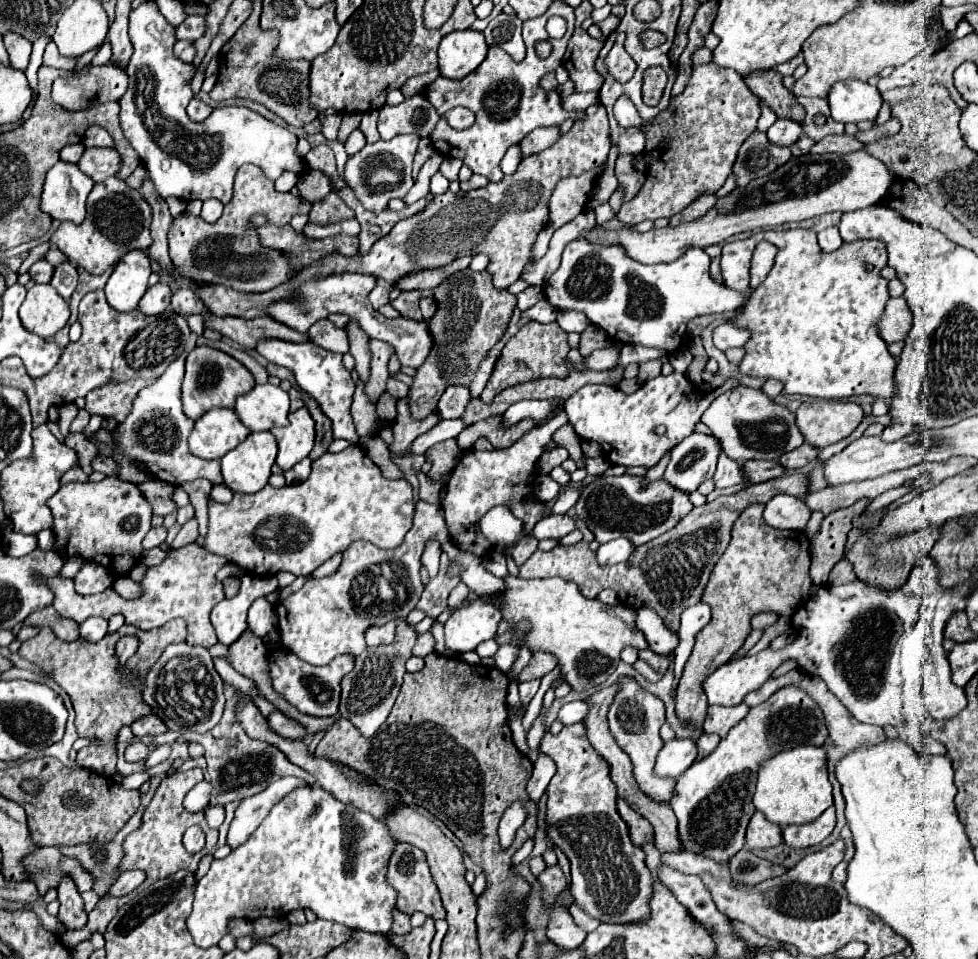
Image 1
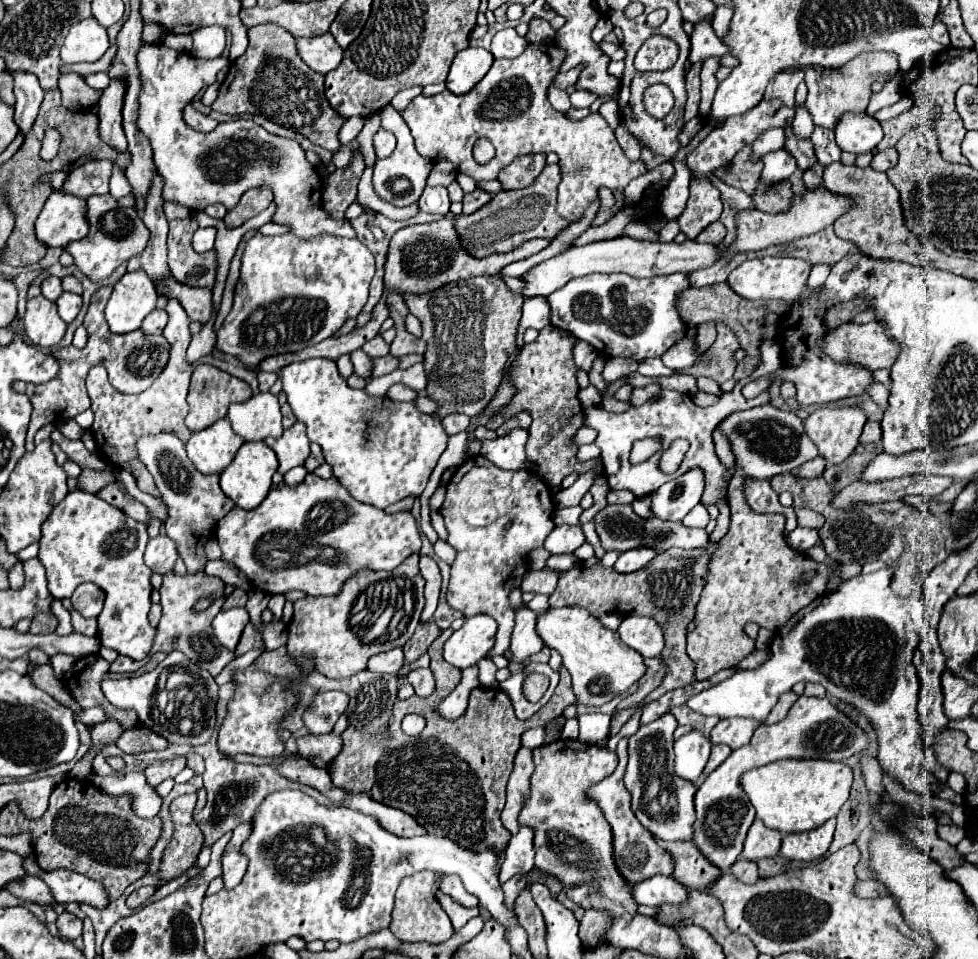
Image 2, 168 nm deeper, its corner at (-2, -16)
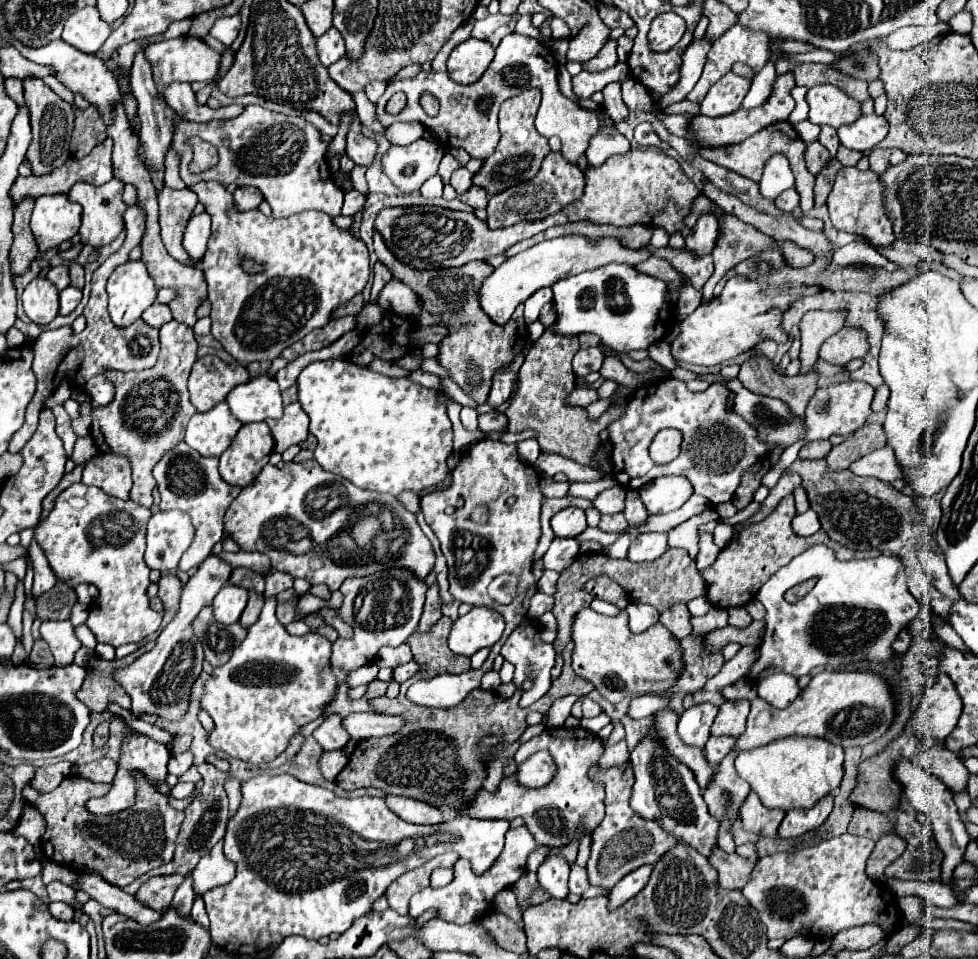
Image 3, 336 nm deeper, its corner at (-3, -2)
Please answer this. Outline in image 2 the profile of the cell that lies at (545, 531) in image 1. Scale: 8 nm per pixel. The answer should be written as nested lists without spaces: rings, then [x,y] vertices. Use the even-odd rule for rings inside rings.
[[[556,526],[548,534],[544,548],[550,554],[566,554],[566,552],[574,552],[582,544],[584,544],[584,532],[580,526]]]

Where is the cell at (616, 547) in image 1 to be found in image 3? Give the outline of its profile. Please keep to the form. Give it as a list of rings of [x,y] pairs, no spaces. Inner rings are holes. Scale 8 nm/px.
[[[645,532],[637,534],[629,546],[627,558],[631,562],[649,562],[659,558],[667,550],[667,536],[659,532]]]

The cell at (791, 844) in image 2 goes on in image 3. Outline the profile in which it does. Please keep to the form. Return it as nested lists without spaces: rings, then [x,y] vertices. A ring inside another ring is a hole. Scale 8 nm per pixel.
[[[833,796],[821,798],[809,810],[789,810],[779,826],[779,838],[797,838],[809,830],[817,830],[833,810]]]

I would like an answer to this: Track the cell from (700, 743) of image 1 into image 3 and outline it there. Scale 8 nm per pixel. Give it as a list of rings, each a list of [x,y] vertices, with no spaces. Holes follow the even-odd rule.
[[[711,736],[705,744],[705,758],[709,764],[719,764],[725,754],[733,748],[735,740],[731,736]]]

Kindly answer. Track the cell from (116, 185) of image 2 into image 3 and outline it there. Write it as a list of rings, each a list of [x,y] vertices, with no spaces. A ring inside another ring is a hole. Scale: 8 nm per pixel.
[[[139,202],[129,206],[125,212],[125,232],[127,232],[127,238],[125,238],[123,246],[93,272],[91,296],[89,296],[89,302],[83,310],[83,314],[87,318],[87,328],[81,334],[75,334],[71,330],[71,326],[57,328],[57,330],[45,330],[35,340],[35,344],[33,344],[33,350],[35,350],[33,372],[37,376],[37,392],[33,396],[33,402],[29,402],[29,406],[27,406],[25,424],[21,426],[21,430],[17,430],[17,434],[13,436],[13,442],[9,444],[9,452],[19,452],[27,444],[27,440],[33,436],[33,432],[37,428],[37,416],[45,408],[45,400],[63,382],[69,380],[71,384],[75,384],[73,390],[89,394],[93,400],[93,406],[103,406],[103,404],[109,404],[109,400],[113,398],[113,386],[103,376],[105,368],[133,372],[133,370],[147,370],[155,364],[157,354],[159,354],[159,330],[147,326],[141,318],[127,328],[119,328],[111,322],[111,318],[107,314],[105,284],[107,284],[111,272],[129,260],[129,252],[141,242],[141,236],[145,232],[145,210]]]

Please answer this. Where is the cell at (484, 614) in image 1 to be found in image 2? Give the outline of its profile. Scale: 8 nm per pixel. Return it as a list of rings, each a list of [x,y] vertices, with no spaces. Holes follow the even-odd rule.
[[[476,614],[472,618],[466,618],[464,626],[446,640],[444,660],[462,670],[474,666],[492,650],[496,628],[498,628],[496,620],[492,620],[492,616],[488,614]],[[474,654],[480,656],[476,656],[474,660]]]

